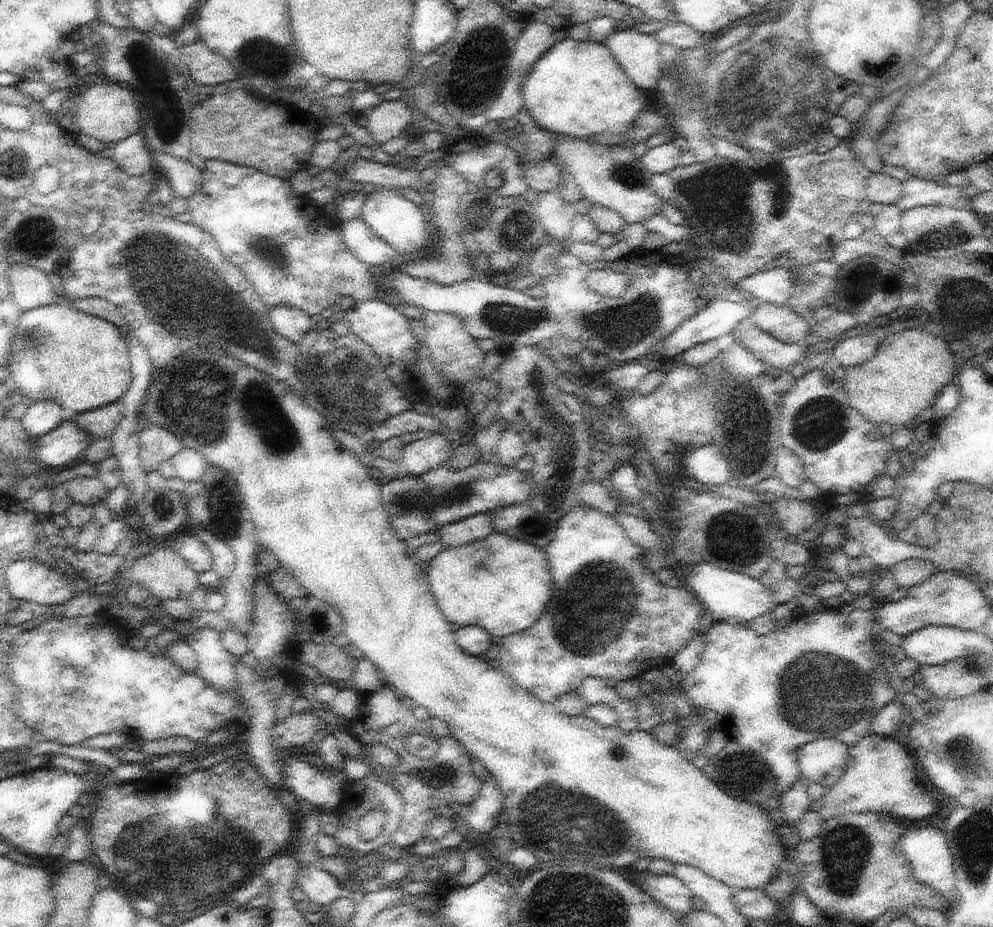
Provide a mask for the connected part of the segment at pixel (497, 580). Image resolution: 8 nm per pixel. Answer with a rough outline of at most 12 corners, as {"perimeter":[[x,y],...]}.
{"perimeter":[[492,531],[424,570],[448,619],[530,628],[553,593],[547,550]]}

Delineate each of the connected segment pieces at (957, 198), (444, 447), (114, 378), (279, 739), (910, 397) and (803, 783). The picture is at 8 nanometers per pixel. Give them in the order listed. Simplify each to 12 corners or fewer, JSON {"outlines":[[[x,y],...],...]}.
{"outlines":[[[910,177],[896,205],[972,210],[963,187]],[[442,435],[412,441],[400,460],[422,476],[446,465],[454,447]],[[68,298],[22,314],[6,368],[76,415],[133,379],[121,330]],[[312,713],[277,721],[277,749],[302,748],[324,721]],[[920,329],[846,338],[850,404],[910,425],[960,366]],[[802,778],[782,796],[782,818],[797,826],[811,808],[808,787]]]}

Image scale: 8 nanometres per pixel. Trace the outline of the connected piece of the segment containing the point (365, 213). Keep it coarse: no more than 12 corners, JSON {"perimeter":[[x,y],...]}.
{"perimeter":[[376,186],[361,215],[398,256],[428,242],[426,208]]}

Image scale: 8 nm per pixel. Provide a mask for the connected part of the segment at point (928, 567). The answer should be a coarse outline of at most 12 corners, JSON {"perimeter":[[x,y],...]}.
{"perimeter":[[927,558],[906,559],[890,568],[898,586],[930,580],[940,569]]}

